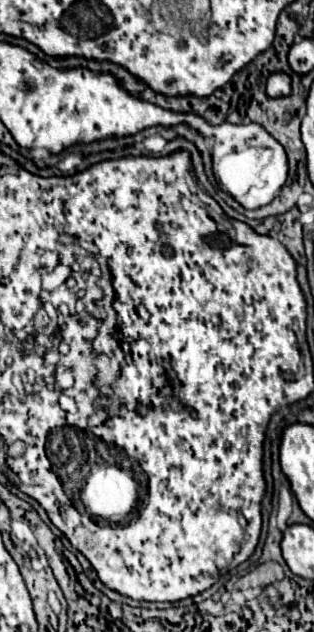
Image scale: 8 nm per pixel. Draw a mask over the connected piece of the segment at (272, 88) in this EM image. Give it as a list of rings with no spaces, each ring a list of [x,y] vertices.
[[[271,74],[267,80],[267,94],[271,98],[281,98],[291,94],[291,78],[287,74]]]

